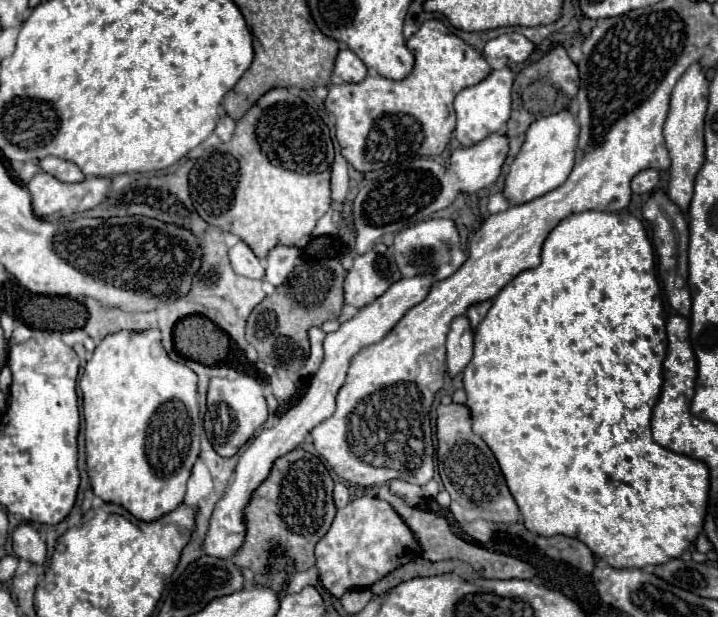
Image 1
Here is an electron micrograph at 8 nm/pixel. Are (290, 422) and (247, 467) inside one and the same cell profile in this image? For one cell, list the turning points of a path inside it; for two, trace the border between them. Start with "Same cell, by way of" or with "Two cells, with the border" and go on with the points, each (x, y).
Same cell, by way of (266, 454), (250, 463)

